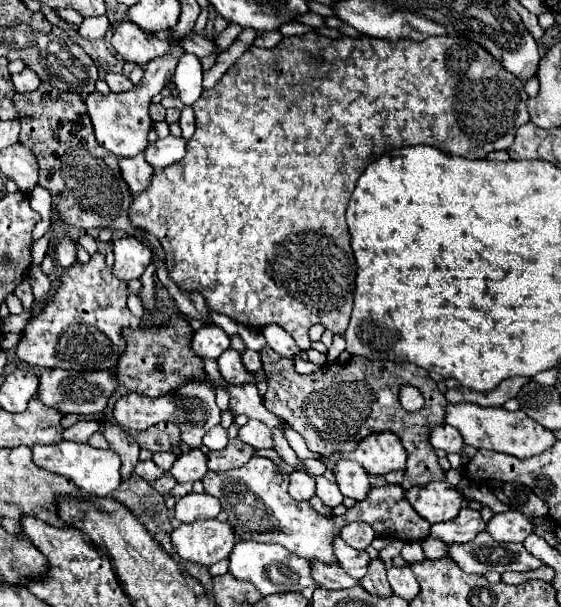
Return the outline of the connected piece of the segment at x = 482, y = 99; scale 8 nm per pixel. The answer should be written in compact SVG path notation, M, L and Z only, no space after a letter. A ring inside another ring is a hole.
M289 36L283 38L277 48L263 50L251 46L225 74L223 78L203 94L195 104L195 134L187 140L187 154L181 164L173 164L161 172L153 174L151 186L139 194L131 208L129 220L133 226L147 228L165 248L165 264L169 278L185 292L199 292L207 306L213 312L225 314L235 322L251 324L251 326L269 326L279 324L287 330L301 350L309 348L309 326L323 324L335 334L343 334L353 308L353 292L355 292L355 256L349 244L349 230L345 224L345 210L353 188L363 174L363 170L375 160L381 152L391 152L395 148L427 144L441 152L451 152L465 158L485 158L489 152L507 150L513 144L515 136L515 118L529 118L527 114L527 94L523 90L523 82L503 70L495 60L475 42L465 38L451 36L433 36L423 42L413 40L383 40L383 38L327 38L327 36ZM311 56L323 56L323 62L315 62Z

